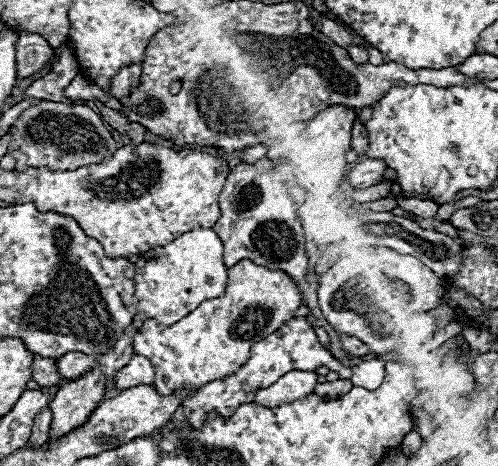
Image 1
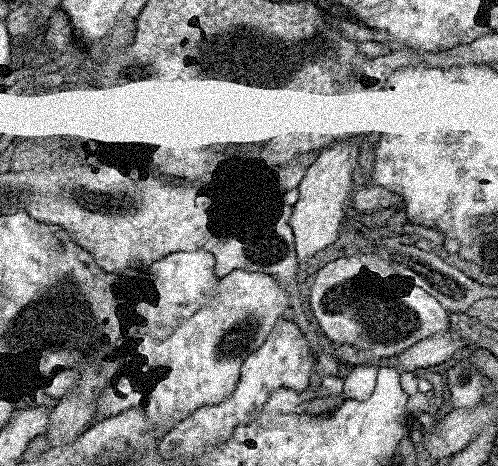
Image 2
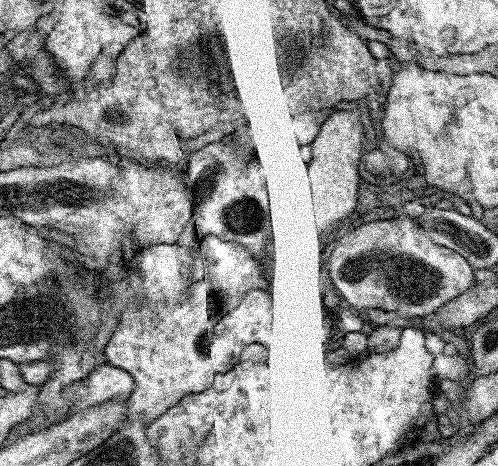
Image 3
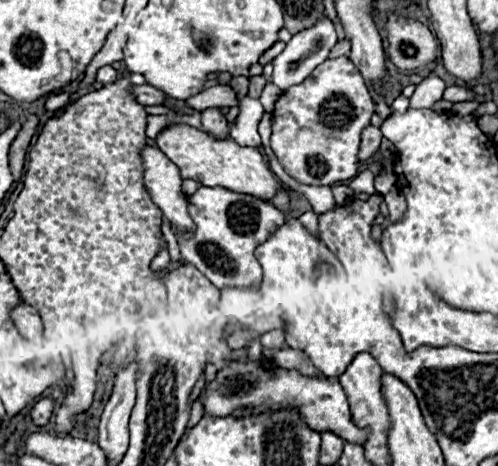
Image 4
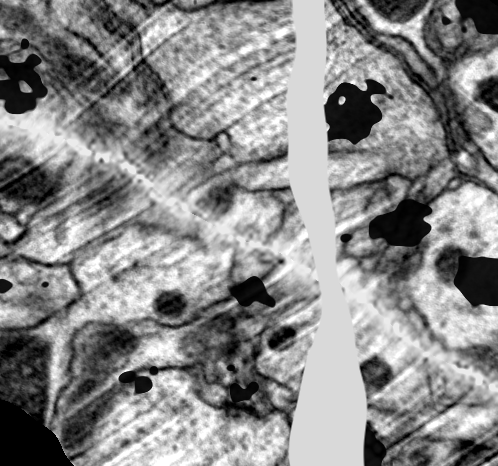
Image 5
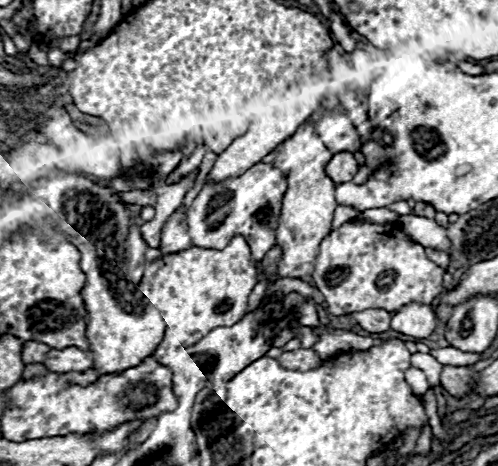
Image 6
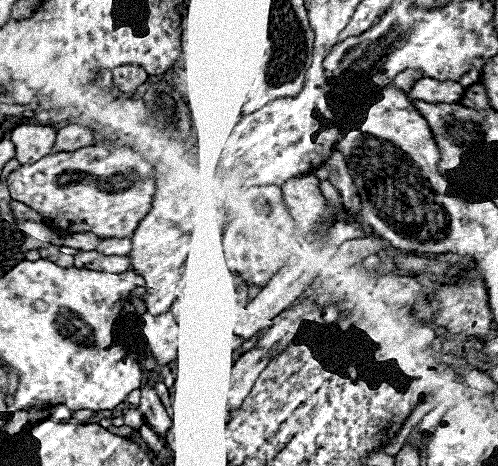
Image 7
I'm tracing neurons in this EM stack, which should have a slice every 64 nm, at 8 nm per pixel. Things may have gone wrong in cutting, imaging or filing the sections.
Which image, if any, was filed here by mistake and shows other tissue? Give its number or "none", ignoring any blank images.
none

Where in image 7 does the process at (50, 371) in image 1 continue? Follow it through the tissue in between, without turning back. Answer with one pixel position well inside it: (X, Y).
(475, 97)

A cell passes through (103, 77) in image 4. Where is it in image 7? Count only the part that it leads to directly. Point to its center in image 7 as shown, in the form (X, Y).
(132, 417)

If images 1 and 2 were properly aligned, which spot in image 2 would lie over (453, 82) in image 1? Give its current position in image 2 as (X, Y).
(460, 65)

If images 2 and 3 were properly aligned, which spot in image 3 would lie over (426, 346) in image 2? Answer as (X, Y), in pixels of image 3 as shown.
(452, 307)

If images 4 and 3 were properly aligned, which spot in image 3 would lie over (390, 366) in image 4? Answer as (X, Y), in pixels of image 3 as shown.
(129, 411)

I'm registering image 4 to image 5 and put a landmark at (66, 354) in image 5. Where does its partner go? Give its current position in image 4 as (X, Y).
(426, 352)

